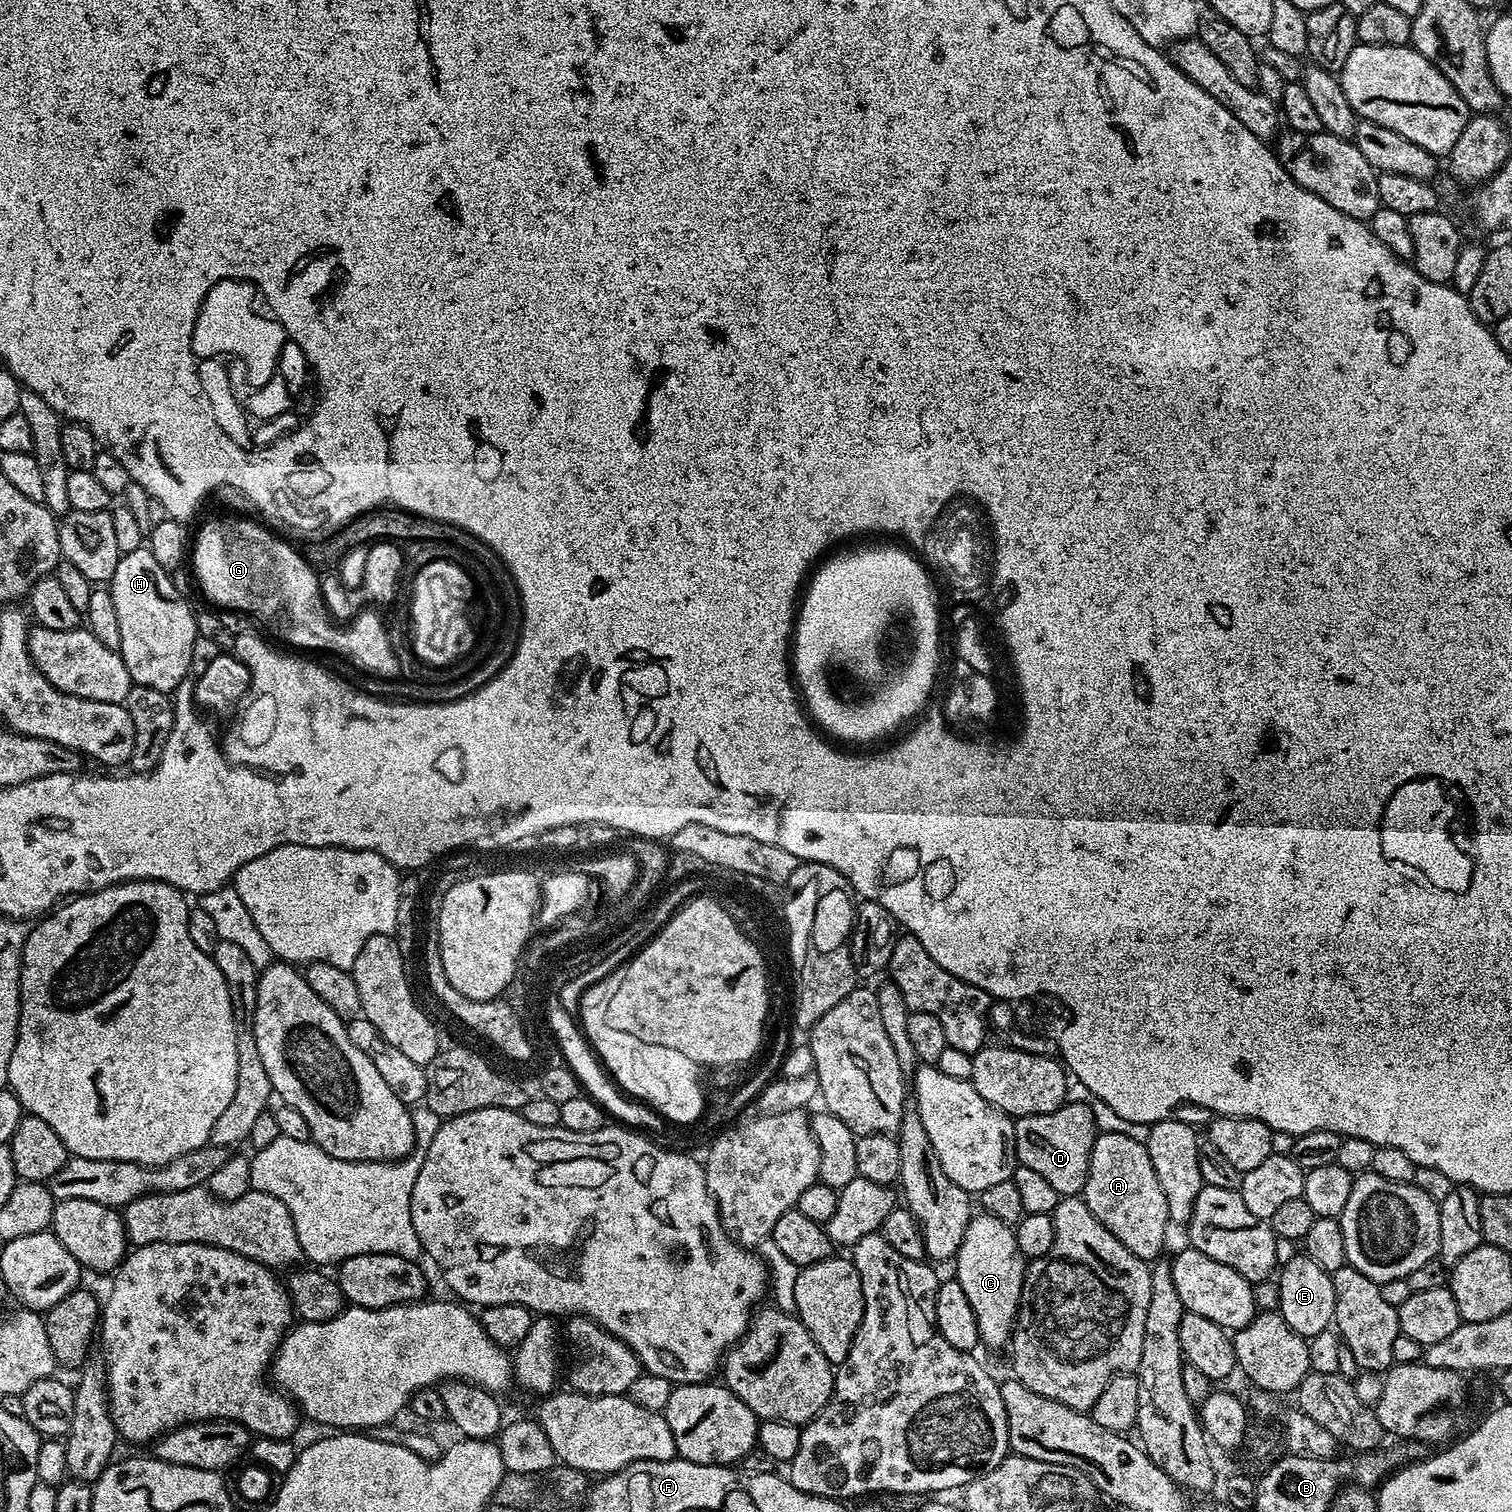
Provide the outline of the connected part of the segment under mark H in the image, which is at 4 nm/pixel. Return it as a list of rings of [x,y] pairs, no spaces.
[[[141,546],[132,553],[121,555],[110,581],[114,610],[118,610],[118,630],[122,634],[118,651],[120,657],[124,659],[124,665],[133,684],[154,686],[154,690],[162,690],[169,694],[175,693],[175,688],[184,679],[189,679],[190,654],[194,650],[194,642],[198,635],[193,609],[188,609],[187,602],[172,585],[172,579],[165,568],[158,566],[152,551],[147,546]]]

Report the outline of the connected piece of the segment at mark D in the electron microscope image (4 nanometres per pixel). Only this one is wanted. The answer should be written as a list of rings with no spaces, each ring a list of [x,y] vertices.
[[[1065,1102],[1058,1110],[1046,1114],[1034,1114],[1033,1116],[1021,1116],[1015,1121],[1014,1142],[1016,1143],[1016,1158],[1023,1167],[1035,1170],[1042,1174],[1054,1190],[1058,1190],[1061,1197],[1077,1196],[1084,1191],[1084,1184],[1087,1181],[1088,1167],[1090,1166],[1091,1151],[1094,1148],[1098,1135],[1096,1128],[1096,1116],[1088,1104],[1071,1104]]]

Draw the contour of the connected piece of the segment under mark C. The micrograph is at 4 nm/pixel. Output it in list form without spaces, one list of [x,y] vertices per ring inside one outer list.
[[[976,1214],[966,1226],[966,1238],[956,1251],[954,1278],[966,1290],[966,1299],[974,1310],[978,1324],[980,1344],[988,1348],[1000,1348],[1009,1343],[1016,1322],[1016,1311],[1024,1285],[1026,1261],[1016,1245],[1013,1225],[987,1214]]]

